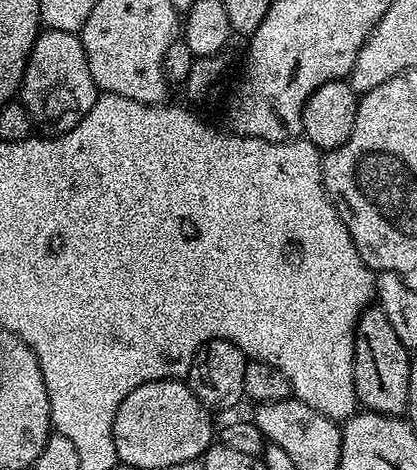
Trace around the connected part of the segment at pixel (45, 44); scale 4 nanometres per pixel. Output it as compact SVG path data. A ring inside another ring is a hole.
M40 30L21 84L21 102L29 109L36 128L51 137L64 135L93 109L96 98L97 88L89 73L82 38L73 31Z

